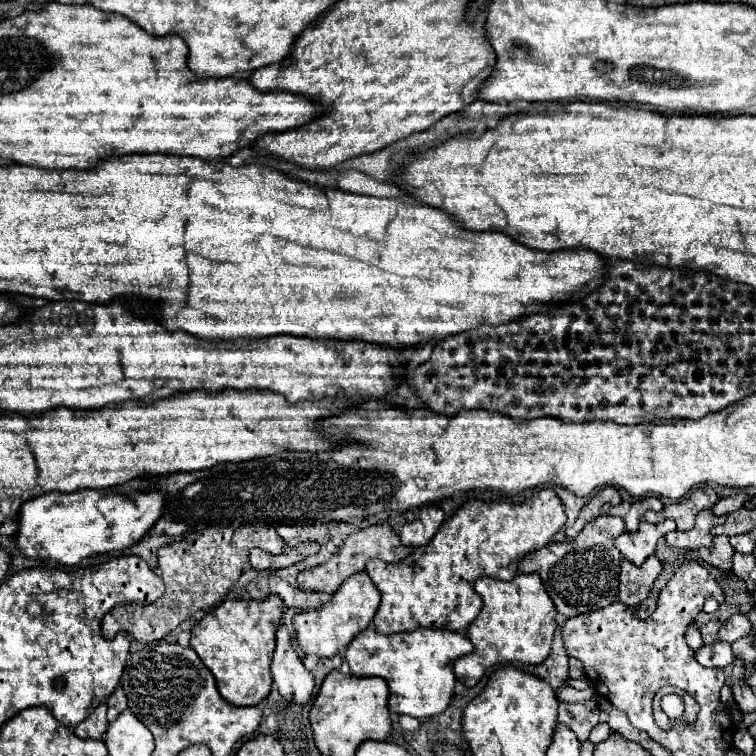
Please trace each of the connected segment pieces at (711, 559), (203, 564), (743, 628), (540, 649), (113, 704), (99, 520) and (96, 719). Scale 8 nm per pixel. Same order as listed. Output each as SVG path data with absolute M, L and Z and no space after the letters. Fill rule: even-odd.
M716 536L714 546L710 548L710 554L708 554L706 562L714 568L730 570L732 568L732 554L734 554L734 548L730 546L728 536Z
M238 526L236 530L232 528L210 528L204 534L200 534L196 540L184 538L180 542L168 544L158 548L158 566L162 570L162 578L166 584L166 592L160 600L156 600L154 604L118 604L114 606L104 618L102 618L102 636L104 638L114 638L116 632L126 630L134 640L146 644L146 642L154 642L164 638L168 632L172 632L180 622L188 620L190 616L194 616L198 610L210 610L214 608L232 588L232 584L238 580L238 576L242 574L244 564L248 562L248 552L252 548L262 548L266 552L272 554L280 554L284 548L284 540L276 534L274 528L252 528L252 526Z
M736 614L736 616L732 616L730 620L726 620L726 622L722 624L722 628L720 628L720 632L718 632L718 640L732 644L732 642L748 636L750 632L752 632L750 620L748 620L744 614Z
M518 574L510 582L500 582L496 578L478 578L474 590L480 594L484 606L466 630L468 640L474 644L474 652L456 660L456 680L472 688L480 682L486 668L496 666L500 662L540 664L548 658L552 636L556 630L556 608L548 598L540 576Z
M118 686L118 688L110 694L110 698L106 700L106 704L108 704L108 720L114 722L116 716L118 716L122 710L126 710L126 696L124 696L122 686Z
M108 490L80 492L48 492L36 500L22 504L18 518L18 548L28 558L54 560L64 566L74 566L92 554L126 550L140 542L150 528L162 518L164 496L160 492L132 492L118 494Z
M102 702L86 720L82 720L76 728L74 734L80 738L102 738L104 732L108 728L108 720L106 720L106 704Z

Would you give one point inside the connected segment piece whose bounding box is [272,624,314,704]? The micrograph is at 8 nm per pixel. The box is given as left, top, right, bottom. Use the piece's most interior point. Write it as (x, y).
(295, 683)

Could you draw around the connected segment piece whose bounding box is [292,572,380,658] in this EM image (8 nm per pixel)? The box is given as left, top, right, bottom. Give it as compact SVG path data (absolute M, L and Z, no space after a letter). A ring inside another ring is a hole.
M366 572L352 574L334 594L328 604L322 604L318 610L310 612L298 612L294 616L294 628L298 636L298 644L304 654L316 654L316 656L336 656L340 650L344 652L346 646L352 642L354 636L358 636L362 630L366 630L378 610L380 604L380 592L372 584L372 578L366 576Z

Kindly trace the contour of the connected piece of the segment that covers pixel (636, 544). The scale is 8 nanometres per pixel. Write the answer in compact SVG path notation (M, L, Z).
M664 520L660 524L642 522L638 532L624 532L624 534L620 534L620 538L616 538L614 544L622 552L624 558L628 558L632 564L640 566L650 554L654 554L658 540L672 530L676 530L676 522L672 522L672 520Z

